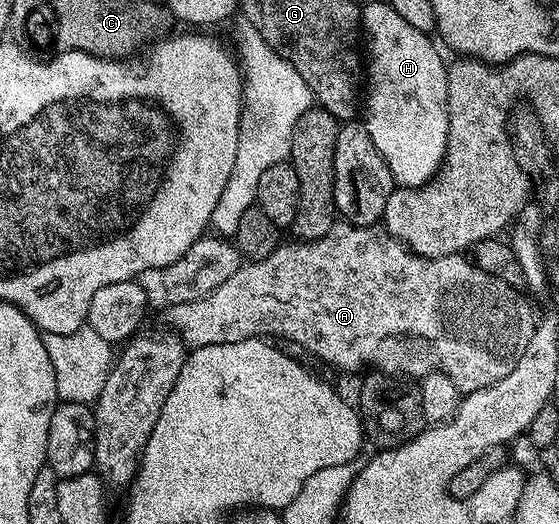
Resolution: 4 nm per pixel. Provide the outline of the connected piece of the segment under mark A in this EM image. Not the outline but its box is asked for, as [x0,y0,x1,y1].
[164,221,539,393]

